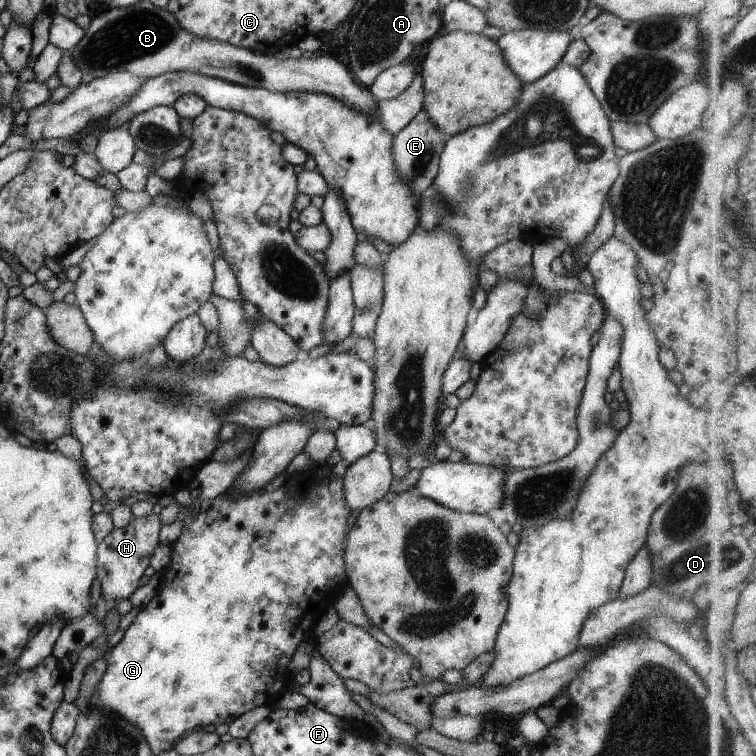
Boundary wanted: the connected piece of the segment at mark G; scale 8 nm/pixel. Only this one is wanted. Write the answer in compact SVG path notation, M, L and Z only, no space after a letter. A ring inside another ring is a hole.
M281 471L268 483L259 488L250 490L240 495L232 495L227 490L217 495L207 510L199 511L197 515L190 516L191 504L188 507L176 503L171 495L163 495L158 499L158 504L165 508L172 506L177 510L176 518L183 524L179 536L170 544L170 561L164 569L160 570L160 581L156 595L140 607L133 621L126 628L121 640L111 650L108 664L101 680L94 688L94 694L89 698L79 699L78 705L84 709L86 705L101 705L104 709L111 709L118 715L126 718L138 726L144 734L148 747L153 755L170 749L171 742L181 738L187 732L198 728L209 729L219 724L227 726L240 714L259 705L273 706L277 698L286 691L291 675L287 664L299 642L308 640L318 616L307 616L309 604L315 600L325 598L325 594L337 584L339 576L339 590L346 587L344 571L344 537L347 529L347 516L350 508L344 503L342 478L334 477L329 472L329 477L320 479L315 473L302 472L290 475Z

